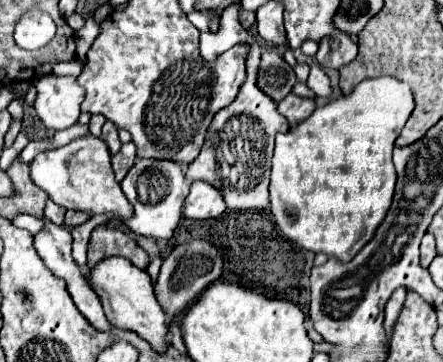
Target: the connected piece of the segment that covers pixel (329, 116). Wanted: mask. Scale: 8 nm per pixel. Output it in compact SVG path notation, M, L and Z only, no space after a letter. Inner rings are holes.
M374 77L358 83L350 95L318 107L308 119L290 127L288 133L278 133L272 157L270 211L280 235L312 253L338 257L342 263L350 261L372 239L392 203L396 183L392 149L412 109L414 95L410 85L396 77Z

